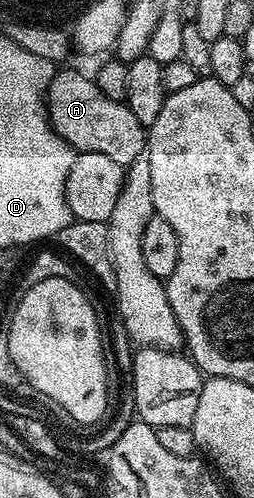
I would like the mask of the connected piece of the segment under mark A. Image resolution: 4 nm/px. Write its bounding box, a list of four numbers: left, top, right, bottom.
[47,71,148,165]

